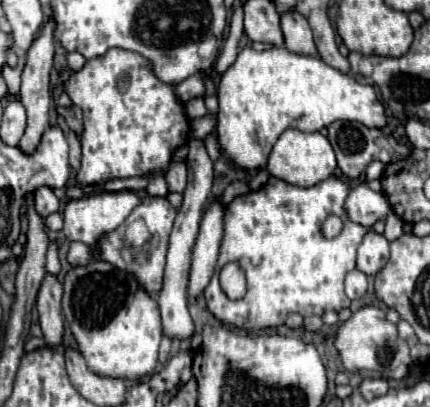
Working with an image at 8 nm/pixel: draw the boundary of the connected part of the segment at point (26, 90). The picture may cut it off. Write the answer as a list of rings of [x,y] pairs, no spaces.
[[[53,21],[45,23],[41,29],[41,37],[31,45],[29,55],[27,55],[27,63],[23,69],[23,83],[21,83],[21,103],[27,111],[27,129],[19,141],[19,149],[25,155],[35,153],[35,149],[41,143],[41,135],[43,131],[49,127],[49,105],[51,105],[51,91],[49,91],[49,81],[51,81],[51,69],[53,69],[53,31],[55,25]]]

